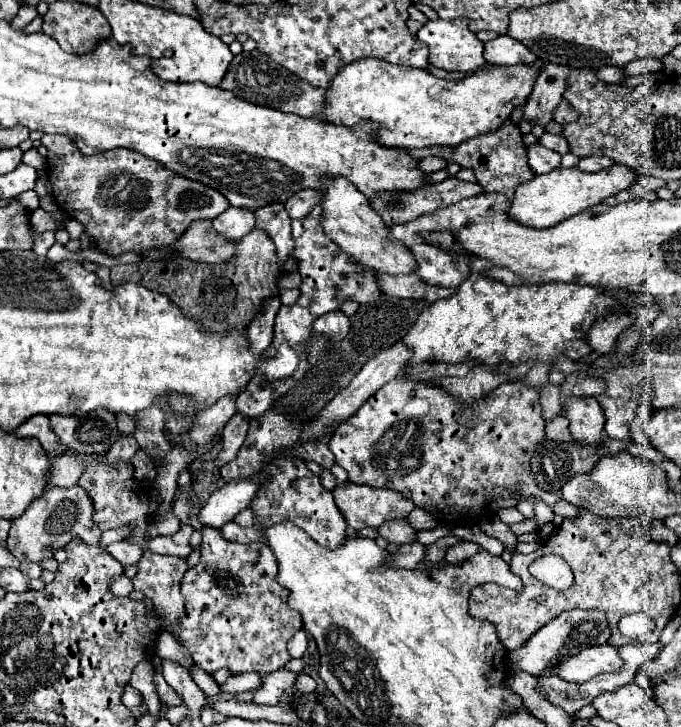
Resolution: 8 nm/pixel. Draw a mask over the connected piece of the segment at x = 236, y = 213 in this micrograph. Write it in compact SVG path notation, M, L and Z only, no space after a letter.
M230 206L226 212L214 218L214 230L230 242L238 242L252 228L254 228L254 212L248 208Z

